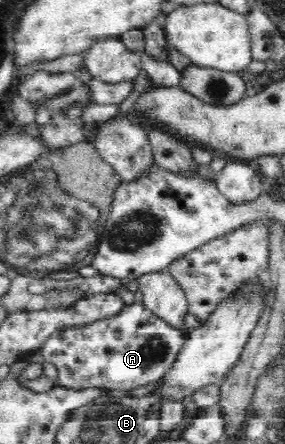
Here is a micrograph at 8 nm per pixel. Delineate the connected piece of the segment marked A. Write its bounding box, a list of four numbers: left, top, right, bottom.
[38,301,186,390]

